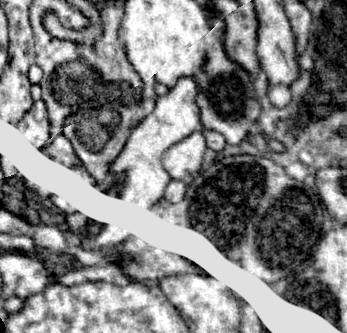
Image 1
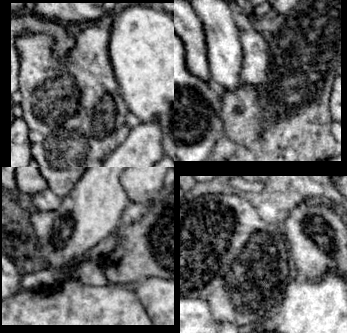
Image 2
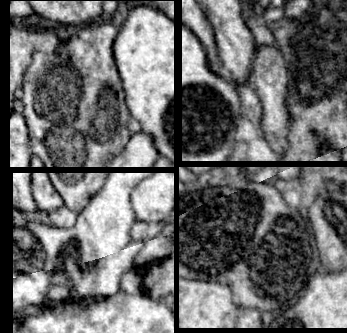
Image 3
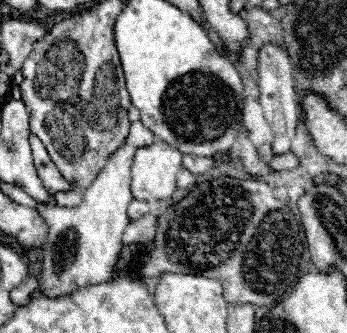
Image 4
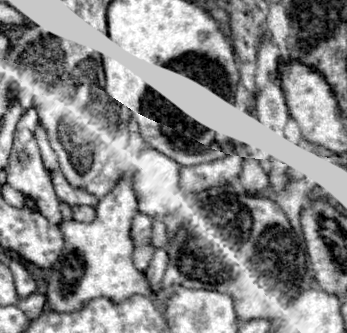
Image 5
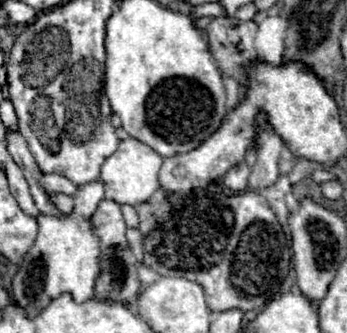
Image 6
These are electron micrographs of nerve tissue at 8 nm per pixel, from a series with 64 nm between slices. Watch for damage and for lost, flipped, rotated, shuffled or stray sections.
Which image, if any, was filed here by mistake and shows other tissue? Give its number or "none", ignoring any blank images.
none

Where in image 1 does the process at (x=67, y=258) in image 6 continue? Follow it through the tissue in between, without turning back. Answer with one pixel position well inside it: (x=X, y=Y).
(x=136, y=181)

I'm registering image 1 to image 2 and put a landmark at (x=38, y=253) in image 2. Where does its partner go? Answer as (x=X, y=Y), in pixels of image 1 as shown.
(x=66, y=252)

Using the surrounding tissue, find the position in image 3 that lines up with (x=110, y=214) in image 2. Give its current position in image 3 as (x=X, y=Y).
(x=121, y=232)

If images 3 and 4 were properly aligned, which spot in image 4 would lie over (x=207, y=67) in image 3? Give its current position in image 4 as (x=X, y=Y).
(x=208, y=55)

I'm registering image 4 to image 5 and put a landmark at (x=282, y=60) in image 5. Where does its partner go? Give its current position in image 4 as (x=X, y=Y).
(x=291, y=75)

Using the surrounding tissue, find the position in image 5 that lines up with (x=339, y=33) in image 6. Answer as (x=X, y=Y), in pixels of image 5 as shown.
(x=346, y=16)

